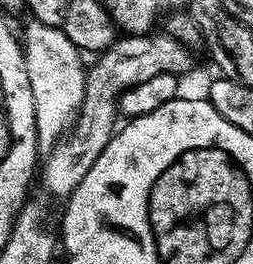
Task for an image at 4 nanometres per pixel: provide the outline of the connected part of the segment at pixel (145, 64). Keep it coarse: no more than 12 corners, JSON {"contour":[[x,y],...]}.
{"contour":[[122,35],[86,70],[82,108],[45,154],[42,185],[69,199],[108,147],[126,89],[183,75],[191,46]]}

